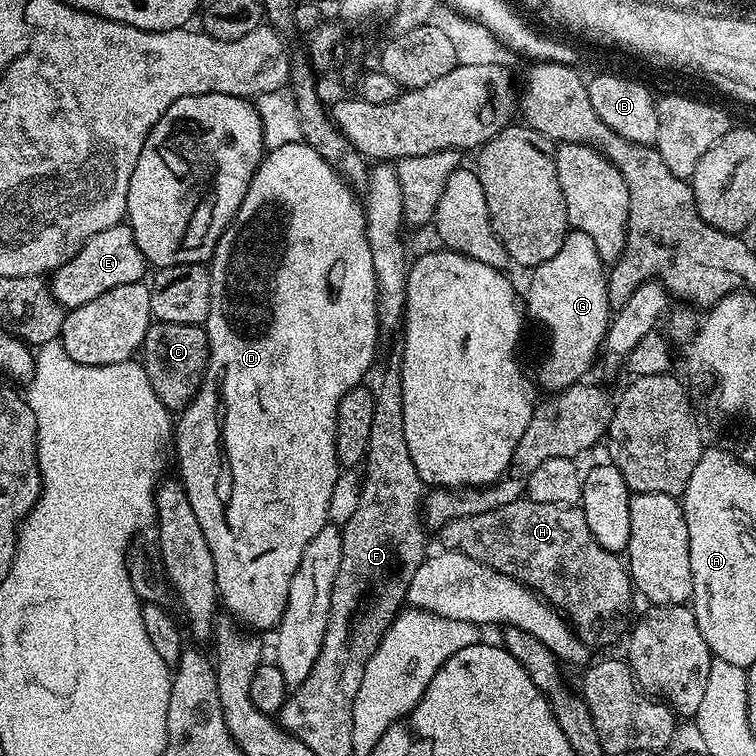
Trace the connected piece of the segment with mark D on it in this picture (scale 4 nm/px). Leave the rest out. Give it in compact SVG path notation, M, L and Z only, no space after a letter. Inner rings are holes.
M301 142L268 152L252 175L246 198L242 198L238 214L234 214L230 226L222 234L210 261L210 314L206 325L208 365L198 394L175 421L174 452L176 448L176 460L180 463L178 476L186 490L186 498L190 498L190 507L198 518L198 526L202 526L202 534L206 534L206 542L210 542L210 554L214 554L220 604L228 607L229 617L235 618L248 630L272 630L279 625L290 594L294 570L298 570L298 562L302 562L302 554L314 539L314 534L330 523L328 511L332 508L336 479L342 475L341 466L336 461L338 402L342 402L346 390L357 387L363 381L360 379L371 370L376 360L376 347L382 339L374 258L366 238L364 205L355 195L353 186L309 144Z

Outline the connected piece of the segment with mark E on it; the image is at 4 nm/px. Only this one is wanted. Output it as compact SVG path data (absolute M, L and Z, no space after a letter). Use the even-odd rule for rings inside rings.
M121 222L106 230L98 230L98 234L84 243L74 258L51 273L52 296L65 310L86 306L86 302L98 298L98 294L106 294L106 290L114 290L114 286L141 283L145 279L144 271L149 271L149 268L142 250L138 250L138 242L134 242L131 228Z

